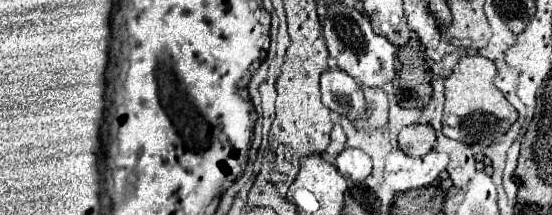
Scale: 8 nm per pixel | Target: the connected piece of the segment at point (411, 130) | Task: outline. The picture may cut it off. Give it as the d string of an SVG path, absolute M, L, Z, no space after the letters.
M413 124L399 132L399 148L407 156L425 156L433 150L435 130L427 124Z

